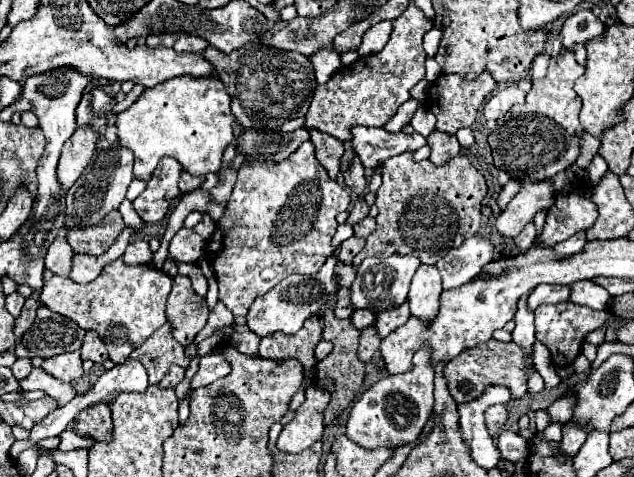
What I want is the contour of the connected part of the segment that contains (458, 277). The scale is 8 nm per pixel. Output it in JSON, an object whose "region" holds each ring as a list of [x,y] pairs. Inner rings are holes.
{"region":[[[477,234],[465,240],[459,248],[449,250],[435,266],[441,272],[443,288],[457,288],[471,282],[481,268],[493,260],[493,244],[489,238]]]}

